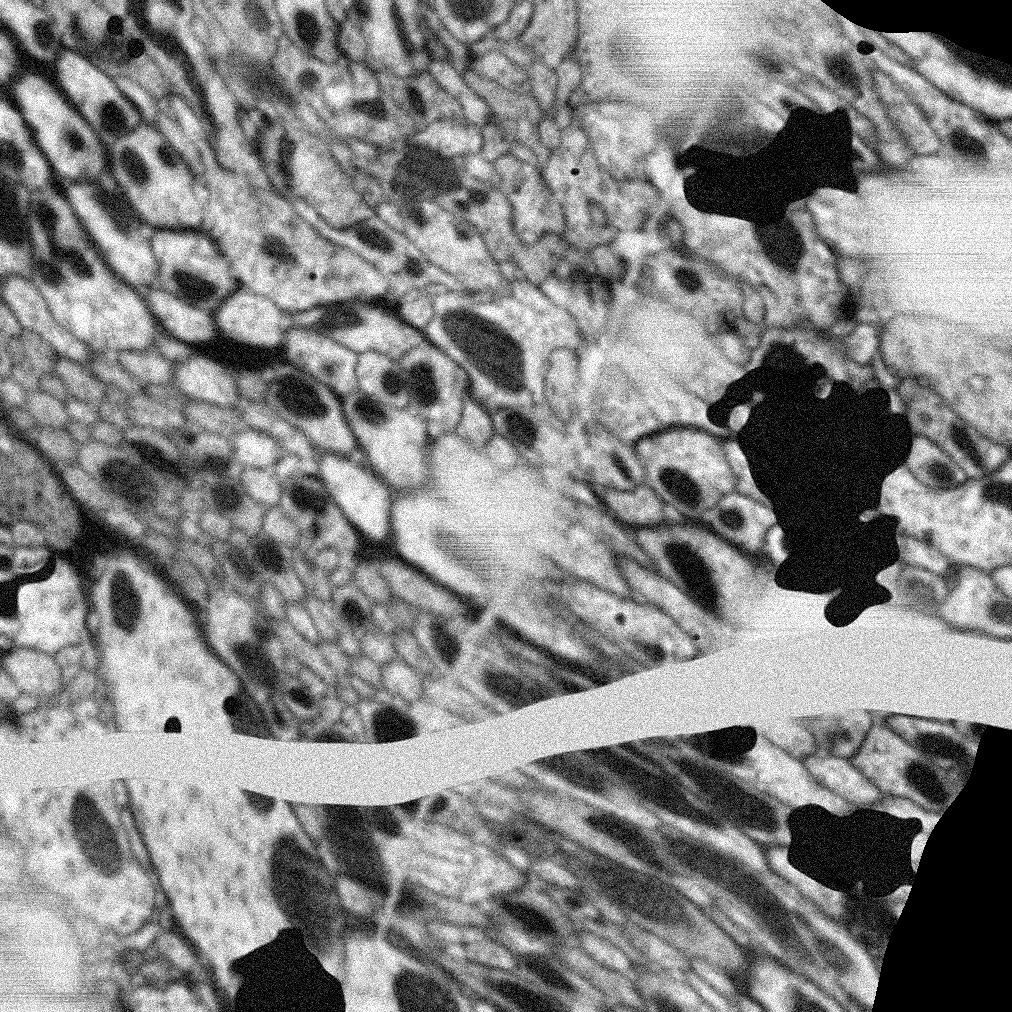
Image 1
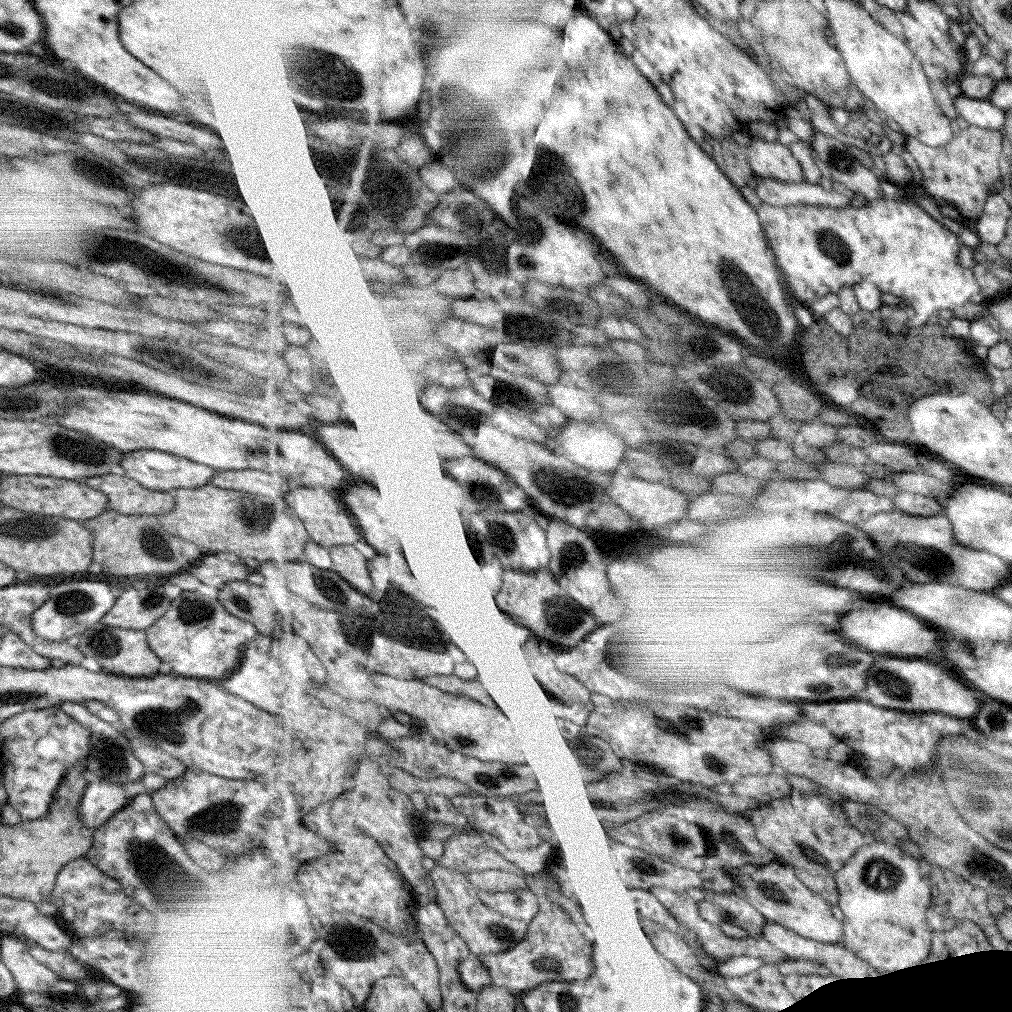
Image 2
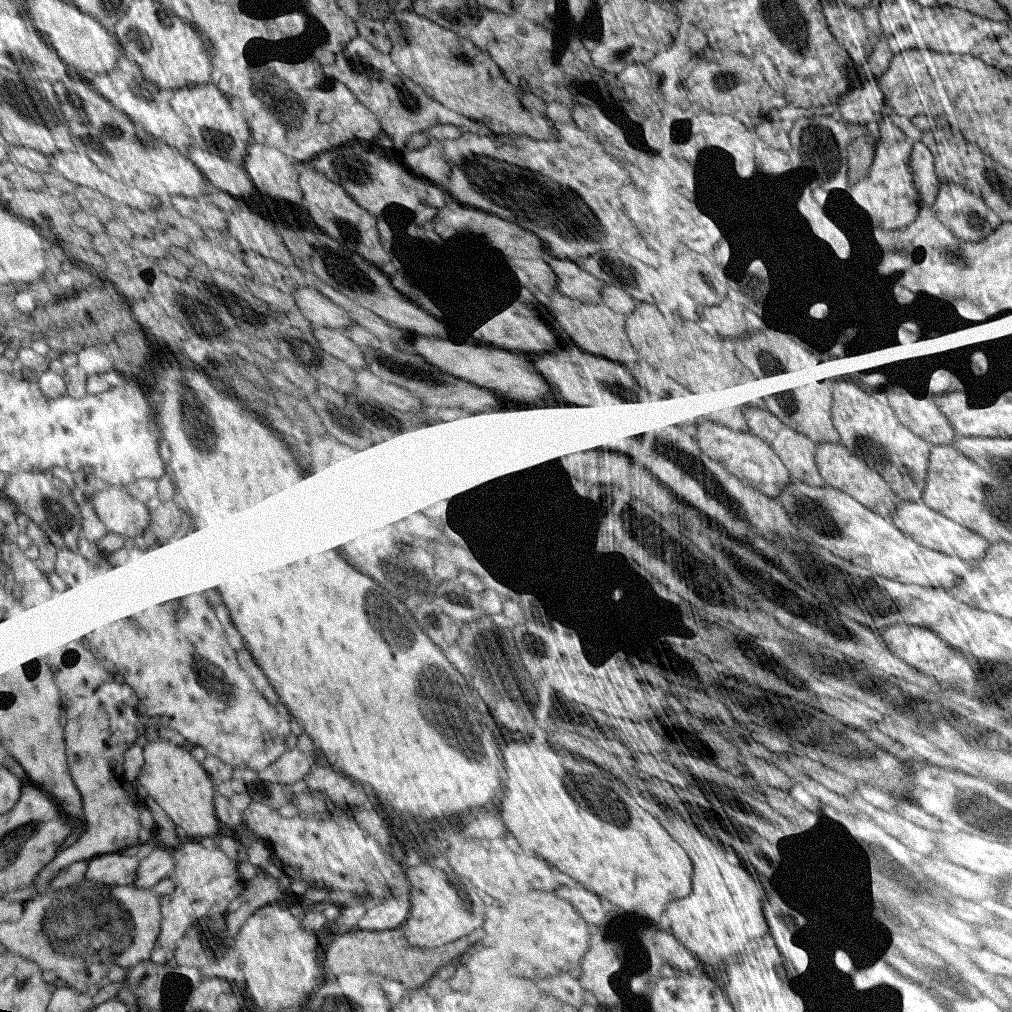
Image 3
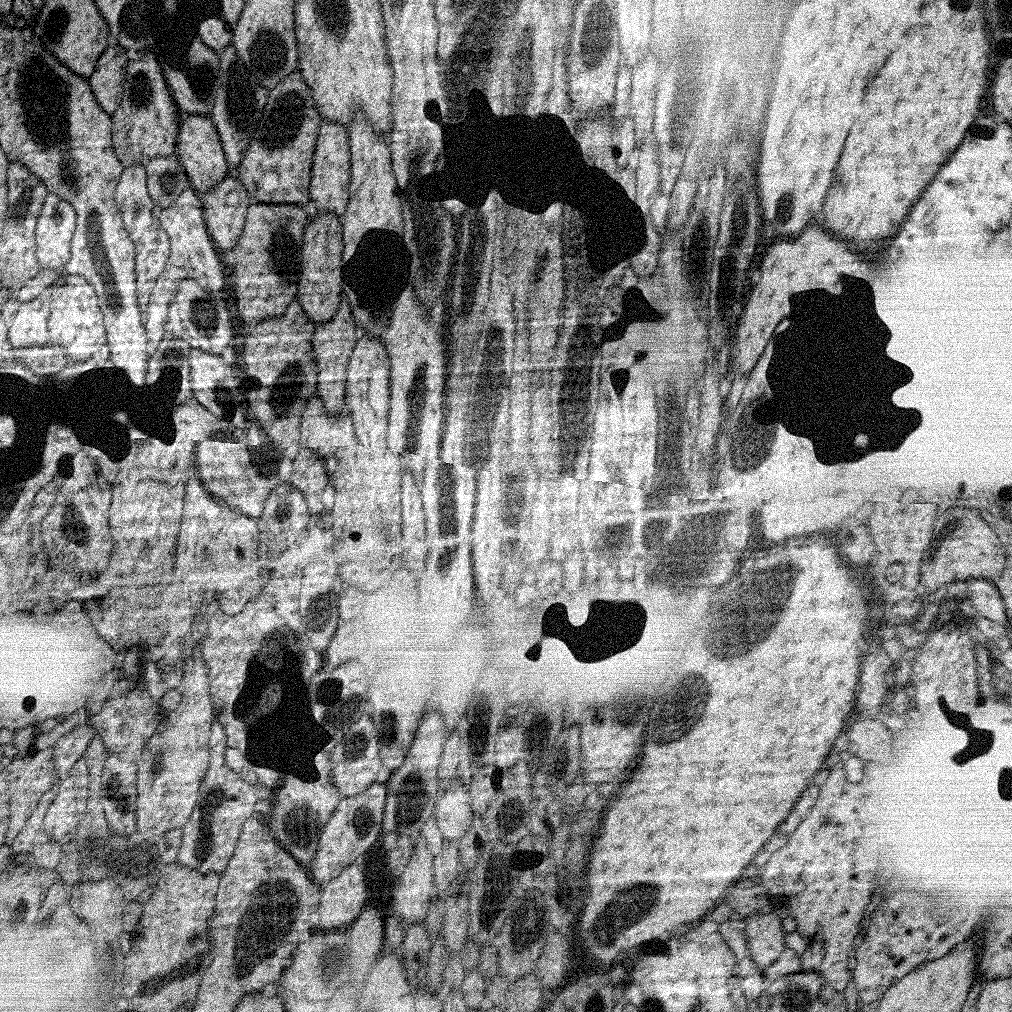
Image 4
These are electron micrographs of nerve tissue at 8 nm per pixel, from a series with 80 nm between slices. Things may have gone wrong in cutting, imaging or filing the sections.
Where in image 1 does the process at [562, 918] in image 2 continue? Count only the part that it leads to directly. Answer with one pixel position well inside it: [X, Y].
[471, 11]

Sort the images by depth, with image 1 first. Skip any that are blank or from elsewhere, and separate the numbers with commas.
1, 3, 4, 2

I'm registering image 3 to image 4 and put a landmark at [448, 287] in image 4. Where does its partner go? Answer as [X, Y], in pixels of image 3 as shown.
[809, 589]

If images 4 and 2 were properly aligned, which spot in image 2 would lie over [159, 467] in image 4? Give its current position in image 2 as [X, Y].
[184, 712]

